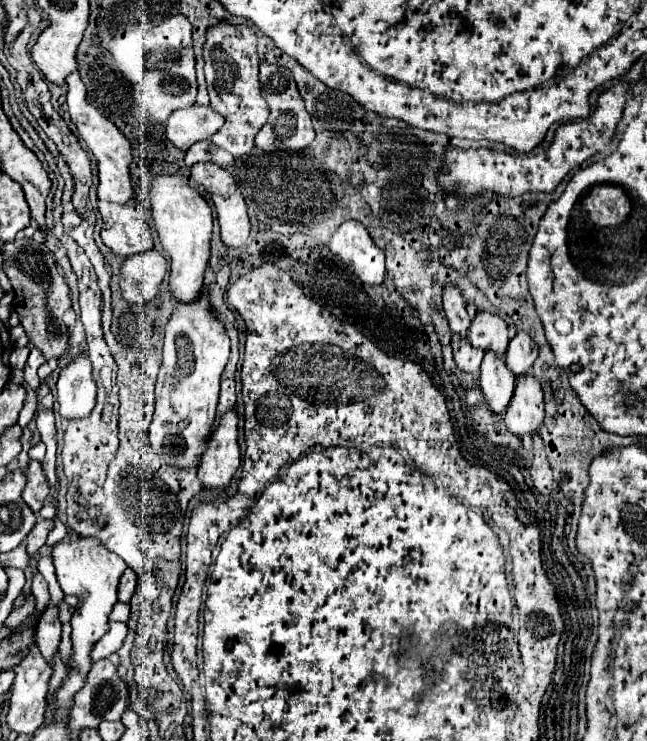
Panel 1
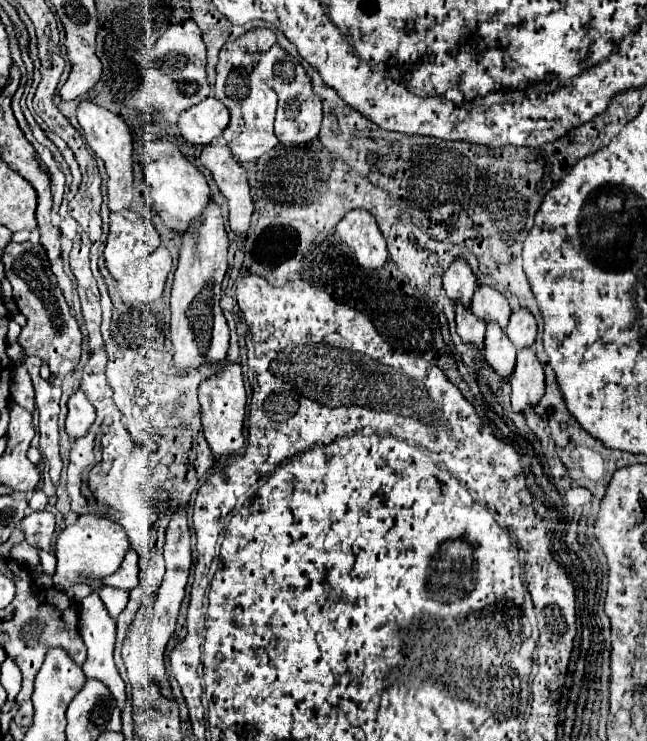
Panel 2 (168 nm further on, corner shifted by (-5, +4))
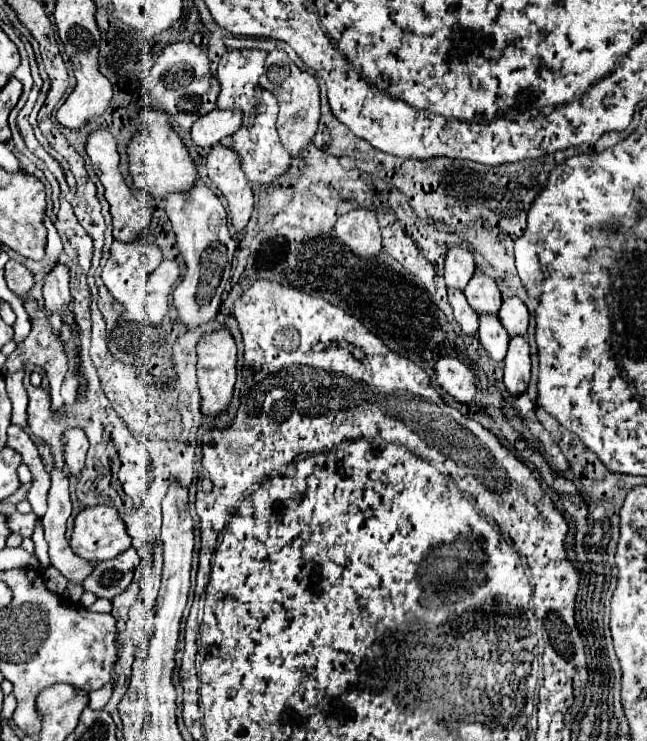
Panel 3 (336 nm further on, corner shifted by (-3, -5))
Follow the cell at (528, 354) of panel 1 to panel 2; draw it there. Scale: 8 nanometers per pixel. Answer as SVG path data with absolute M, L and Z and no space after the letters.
M519 308L511 314L509 326L505 330L507 338L513 342L513 346L517 350L521 348L529 348L535 344L535 336L537 336L537 324L533 314L527 308Z

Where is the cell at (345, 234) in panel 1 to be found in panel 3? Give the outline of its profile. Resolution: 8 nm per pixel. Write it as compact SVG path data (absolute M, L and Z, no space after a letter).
M355 209L343 213L335 223L335 235L351 247L355 255L373 257L381 251L381 231L371 209Z

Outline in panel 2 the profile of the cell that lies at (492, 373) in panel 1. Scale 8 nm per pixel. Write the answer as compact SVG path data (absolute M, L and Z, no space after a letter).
M487 324L483 356L503 382L511 378L513 368L515 368L517 350L513 350L513 344L509 344L509 338L505 336L501 328L497 328L497 324Z

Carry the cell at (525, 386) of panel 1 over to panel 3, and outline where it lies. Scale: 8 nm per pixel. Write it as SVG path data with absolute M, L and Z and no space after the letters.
M511 337L507 357L503 361L505 373L503 381L511 395L521 395L527 389L531 377L531 359L529 359L529 343L525 337Z

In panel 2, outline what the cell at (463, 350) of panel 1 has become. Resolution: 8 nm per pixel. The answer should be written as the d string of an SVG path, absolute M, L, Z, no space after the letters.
M457 304L455 316L457 316L457 334L461 336L461 340L473 344L473 348L477 348L477 344L483 344L487 324L481 324L481 320L473 320L473 314L467 308L461 308L461 304Z

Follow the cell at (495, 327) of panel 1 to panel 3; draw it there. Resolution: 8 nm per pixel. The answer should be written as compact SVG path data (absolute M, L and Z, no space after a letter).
M475 271L471 281L463 289L469 305L481 313L497 313L501 305L501 293L495 285L495 279L483 271Z

